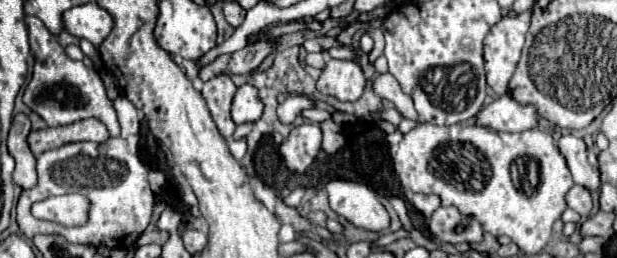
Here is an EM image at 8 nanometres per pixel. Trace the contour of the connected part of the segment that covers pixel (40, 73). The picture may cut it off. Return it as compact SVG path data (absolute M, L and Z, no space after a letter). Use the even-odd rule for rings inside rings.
M26 16L25 22L29 26L29 43L31 52L35 54L35 68L33 78L23 94L23 102L33 112L37 112L47 122L47 126L73 124L83 118L99 118L107 126L109 136L119 136L117 114L113 110L113 104L105 96L105 86L99 74L83 62L67 58L63 46L59 46L57 38L45 28L45 24L37 16Z

